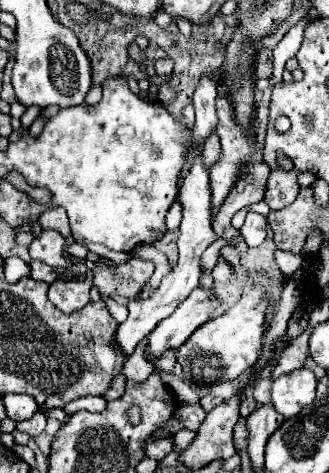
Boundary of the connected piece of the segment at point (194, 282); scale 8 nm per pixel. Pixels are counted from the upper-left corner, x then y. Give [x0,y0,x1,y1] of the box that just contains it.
[116,156,216,354]

